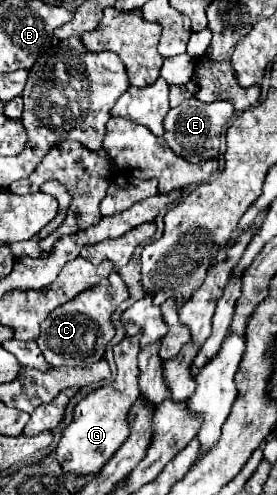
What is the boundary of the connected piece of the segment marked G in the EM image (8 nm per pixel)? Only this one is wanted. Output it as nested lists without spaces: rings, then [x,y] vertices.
[[[139,334],[133,338],[123,338],[113,348],[113,352],[121,352],[121,356],[117,354],[117,360],[119,360],[117,378],[109,386],[101,386],[101,388],[89,392],[81,402],[77,402],[73,406],[71,422],[63,430],[59,446],[51,454],[53,460],[57,460],[61,464],[63,472],[73,472],[79,478],[99,472],[101,466],[105,466],[105,462],[109,462],[109,458],[119,450],[121,442],[125,442],[125,438],[129,436],[127,434],[129,430],[125,430],[125,416],[129,412],[129,406],[133,406],[133,402],[139,398],[139,390],[137,390],[139,338],[141,338]]]

